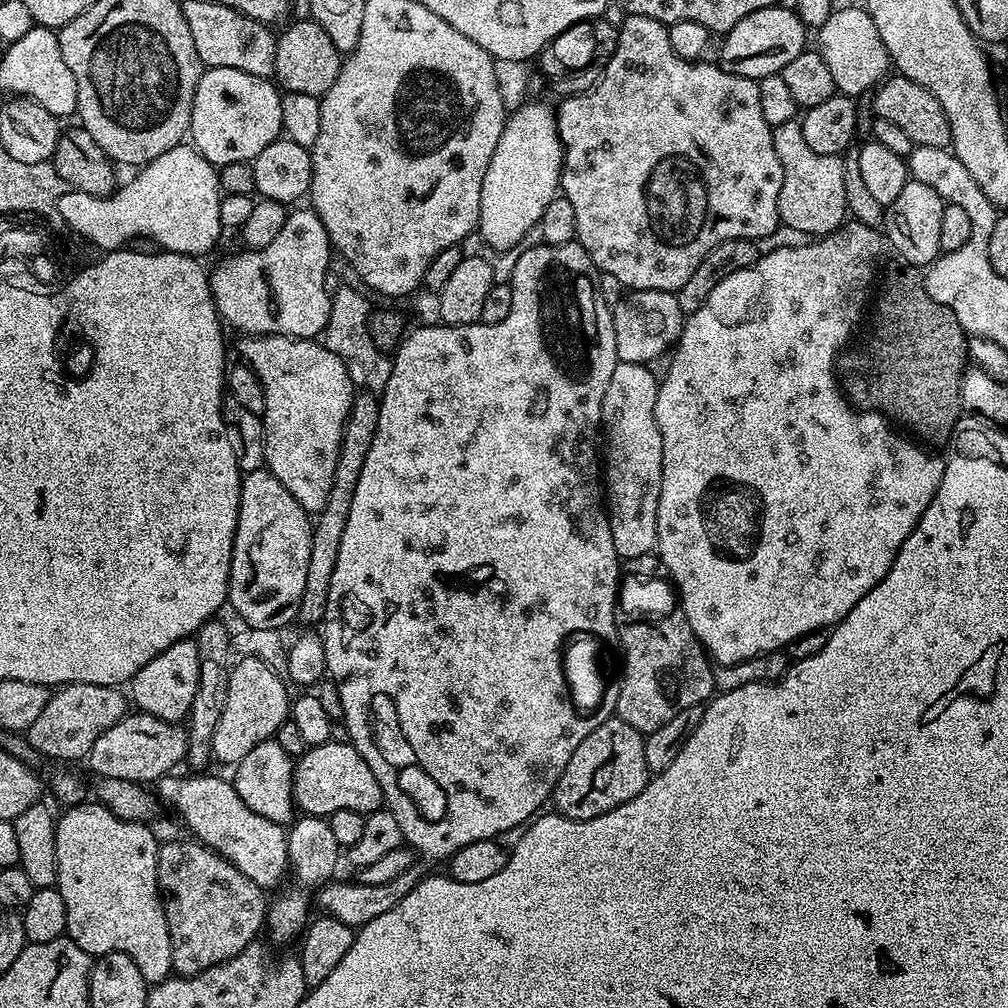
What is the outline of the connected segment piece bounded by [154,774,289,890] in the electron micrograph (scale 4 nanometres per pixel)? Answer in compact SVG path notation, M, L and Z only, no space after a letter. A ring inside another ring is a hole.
M169 774L155 781L154 792L161 801L176 808L178 815L184 819L191 835L199 843L211 848L214 852L230 861L246 878L250 878L260 888L271 890L288 867L288 838L281 825L254 814L242 798L238 798L236 785L231 779L223 780L220 776L208 774L188 774L176 776Z

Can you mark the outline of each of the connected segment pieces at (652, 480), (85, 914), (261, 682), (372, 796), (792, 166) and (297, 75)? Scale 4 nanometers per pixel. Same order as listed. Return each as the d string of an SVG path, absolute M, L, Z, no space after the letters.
M618 362L610 382L606 382L606 394L602 398L602 436L608 439L606 456L606 511L610 522L610 534L614 538L614 550L621 561L636 560L650 553L656 546L658 534L658 498L662 482L662 434L654 414L658 383L646 364Z
M85 802L67 809L64 817L56 820L56 853L58 854L58 874L55 887L60 889L62 902L66 902L66 922L68 930L67 939L72 940L81 950L95 958L104 956L107 952L121 952L131 958L142 970L144 980L148 985L155 986L173 975L172 971L172 947L170 946L170 926L166 926L166 914L164 913L164 901L160 898L160 883L158 882L158 850L160 844L156 836L151 832L148 824L135 824L129 820L123 820L114 815L110 810L103 808L95 802Z
M259 655L243 656L229 669L226 702L222 715L214 730L212 754L215 761L222 761L229 766L240 762L259 742L275 737L278 726L285 723L291 715L291 695L286 690L287 683L273 672Z
M333 738L327 744L309 747L303 756L294 764L292 777L292 794L301 813L310 816L333 816L338 810L354 810L370 813L381 811L384 795L374 778L374 770L366 766L366 758L358 754L351 742L339 744Z
M800 120L782 122L772 130L772 149L782 162L782 190L778 190L778 214L780 224L802 230L811 238L827 236L845 223L848 203L846 202L846 174L840 156L817 154L810 150L806 137L802 135Z
M311 18L303 19L293 19L287 25L289 28L284 33L281 31L276 37L274 80L284 92L321 97L326 94L326 90L330 90L334 78L340 73L342 54L334 46L334 42L330 42L330 34L322 30L318 21Z

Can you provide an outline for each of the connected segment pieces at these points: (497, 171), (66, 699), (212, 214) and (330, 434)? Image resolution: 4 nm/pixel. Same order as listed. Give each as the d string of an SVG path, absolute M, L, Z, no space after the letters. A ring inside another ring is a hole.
M525 102L519 109L513 111L511 115L505 119L504 129L502 130L502 138L498 138L498 146L494 150L494 158L490 158L490 166L486 170L486 178L482 178L482 198L480 199L480 223L478 225L478 233L483 243L492 250L501 250L514 247L523 235L535 224L539 224L542 218L542 210L546 210L546 206L550 206L550 202L560 192L560 172L564 168L564 147L560 141L560 131L556 125L556 112L548 104L531 104Z
M66 684L57 687L49 695L46 710L38 714L34 726L26 733L29 746L41 757L49 756L52 760L80 760L87 757L94 742L110 726L124 719L130 708L130 700L119 687L98 686L97 684Z
M181 144L176 147L172 147L170 150L166 150L164 154L160 154L158 158L152 159L150 163L143 165L137 172L136 177L134 177L130 182L124 183L115 190L111 195L107 196L94 196L90 195L89 192L78 191L76 189L66 190L63 195L60 196L58 202L56 203L56 210L59 219L63 219L65 224L80 237L96 244L98 247L102 248L101 251L117 251L121 249L124 244L134 238L148 238L157 244L155 244L159 249L167 252L182 253L183 256L194 256L197 258L203 257L202 254L208 253L216 244L220 235L222 235L223 228L221 226L221 204L220 198L222 195L219 173L215 168L215 165L209 163L207 159L199 151L188 144Z
M245 335L241 340L244 340L240 344L243 363L252 368L264 383L264 463L274 478L294 494L305 512L318 514L326 506L330 488L334 486L344 424L348 421L354 399L351 374L343 358L332 353L324 342L315 339Z

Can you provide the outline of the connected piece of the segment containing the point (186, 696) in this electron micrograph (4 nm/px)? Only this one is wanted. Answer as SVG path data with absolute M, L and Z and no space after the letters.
M195 639L179 640L170 645L162 654L150 658L142 670L130 681L130 700L139 711L166 721L167 724L179 725L187 717L194 702L194 690L198 690L198 670L200 659Z

